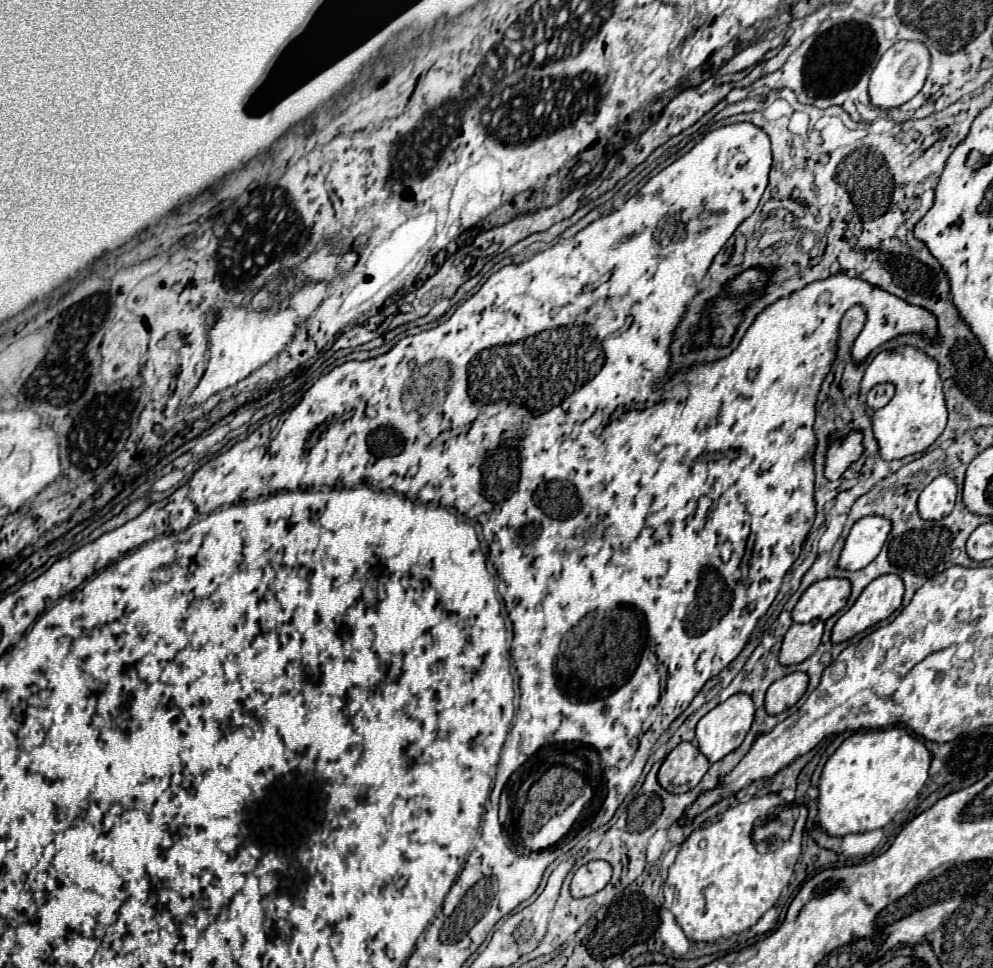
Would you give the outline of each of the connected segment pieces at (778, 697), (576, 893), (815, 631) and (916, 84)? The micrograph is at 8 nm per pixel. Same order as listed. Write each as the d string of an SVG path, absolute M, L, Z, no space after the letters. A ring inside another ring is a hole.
M792 672L780 680L776 680L766 692L766 712L780 714L786 708L792 708L806 692L808 676L804 672Z
M592 860L576 870L570 882L570 894L574 898L592 896L610 882L610 876L612 876L610 864L606 864L604 860Z
M812 620L806 624L792 624L784 636L778 660L784 666L790 664L800 664L808 656L812 656L820 644L824 632L824 622L822 620Z
M908 40L896 42L880 58L880 62L876 64L876 68L870 76L870 86L868 86L870 102L882 110L892 110L892 108L906 104L922 90L924 80L928 76L928 68L930 68L930 54L928 54L928 48L924 44L908 42Z

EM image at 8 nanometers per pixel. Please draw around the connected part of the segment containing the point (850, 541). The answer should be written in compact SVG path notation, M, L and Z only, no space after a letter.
M882 516L860 518L852 526L852 530L844 542L844 548L838 558L838 568L842 568L842 570L866 568L882 550L884 542L888 538L890 526L892 526L890 520L886 520Z

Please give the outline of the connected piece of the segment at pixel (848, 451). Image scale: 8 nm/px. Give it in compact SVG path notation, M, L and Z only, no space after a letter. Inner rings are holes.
M850 432L850 436L846 436L846 440L842 440L842 444L838 444L838 448L830 448L826 454L826 478L828 480L838 480L844 470L860 458L860 454L864 452L862 448L862 434L860 432Z

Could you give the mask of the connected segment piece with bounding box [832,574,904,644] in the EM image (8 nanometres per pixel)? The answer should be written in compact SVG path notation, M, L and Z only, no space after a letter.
M896 574L880 576L872 580L864 592L858 596L854 606L840 616L832 630L832 644L846 642L848 638L860 634L862 630L886 620L902 604L904 584Z

